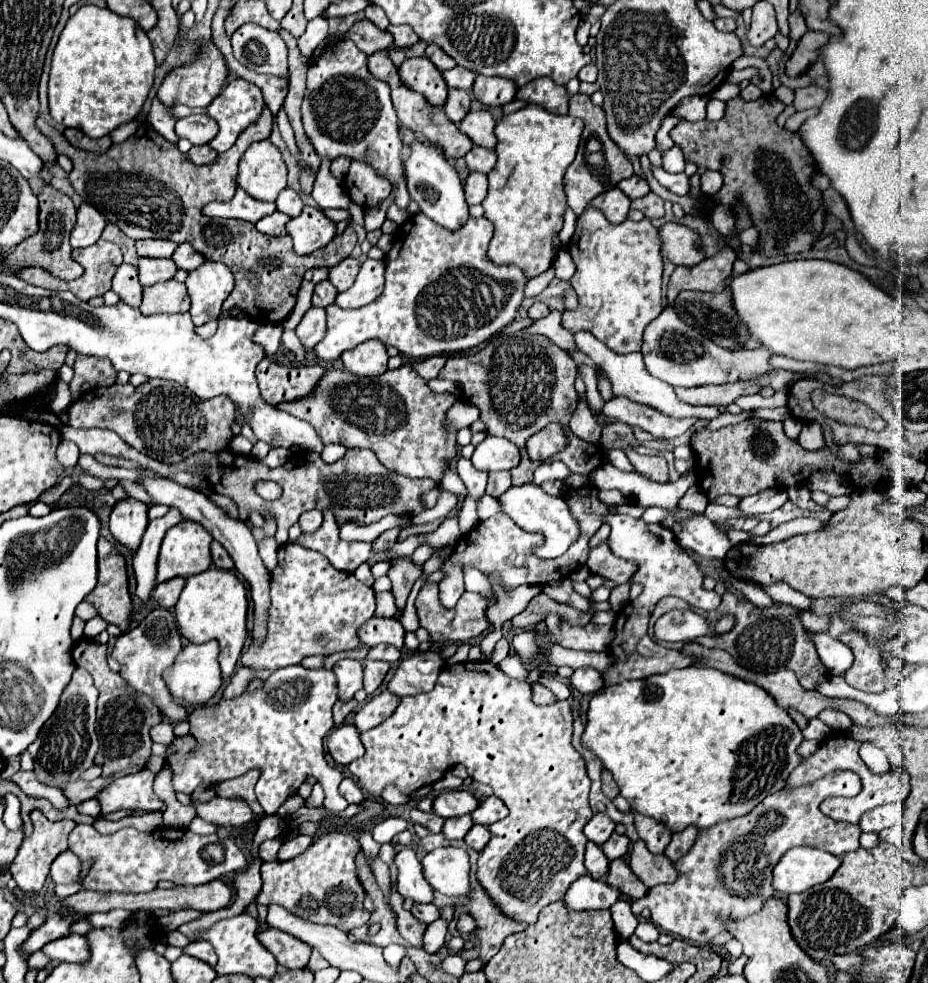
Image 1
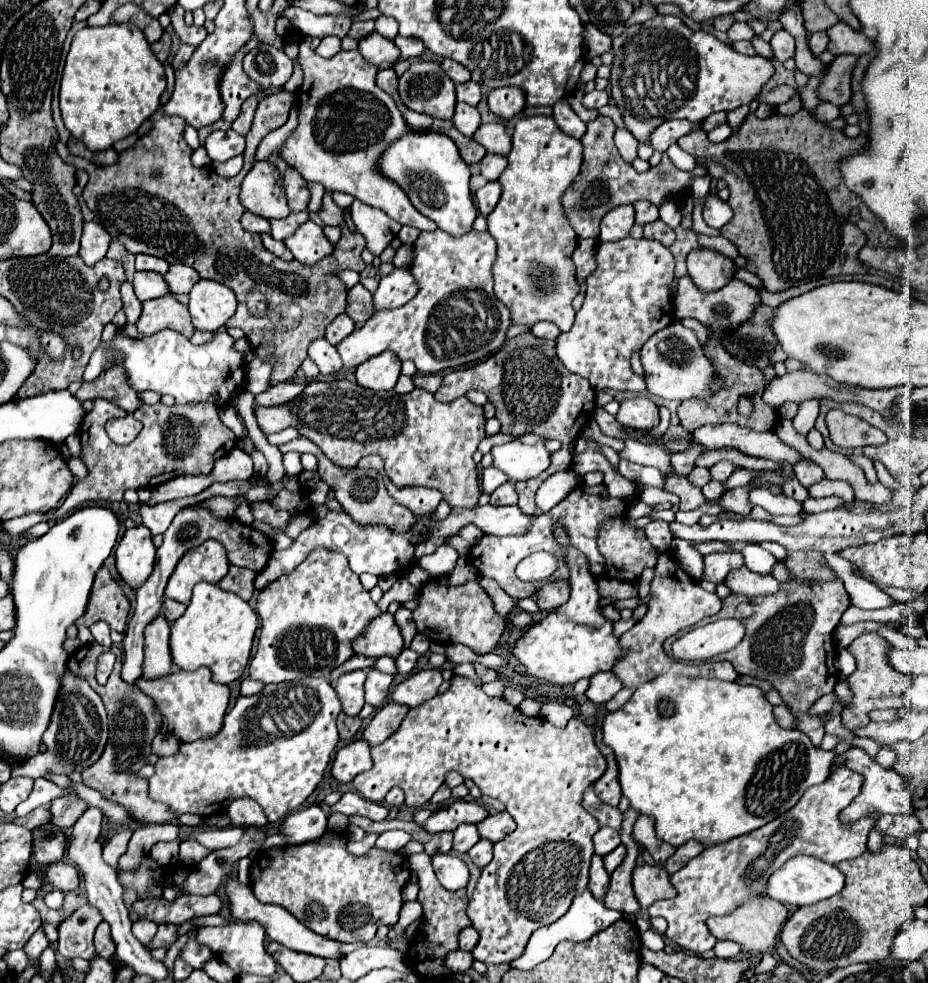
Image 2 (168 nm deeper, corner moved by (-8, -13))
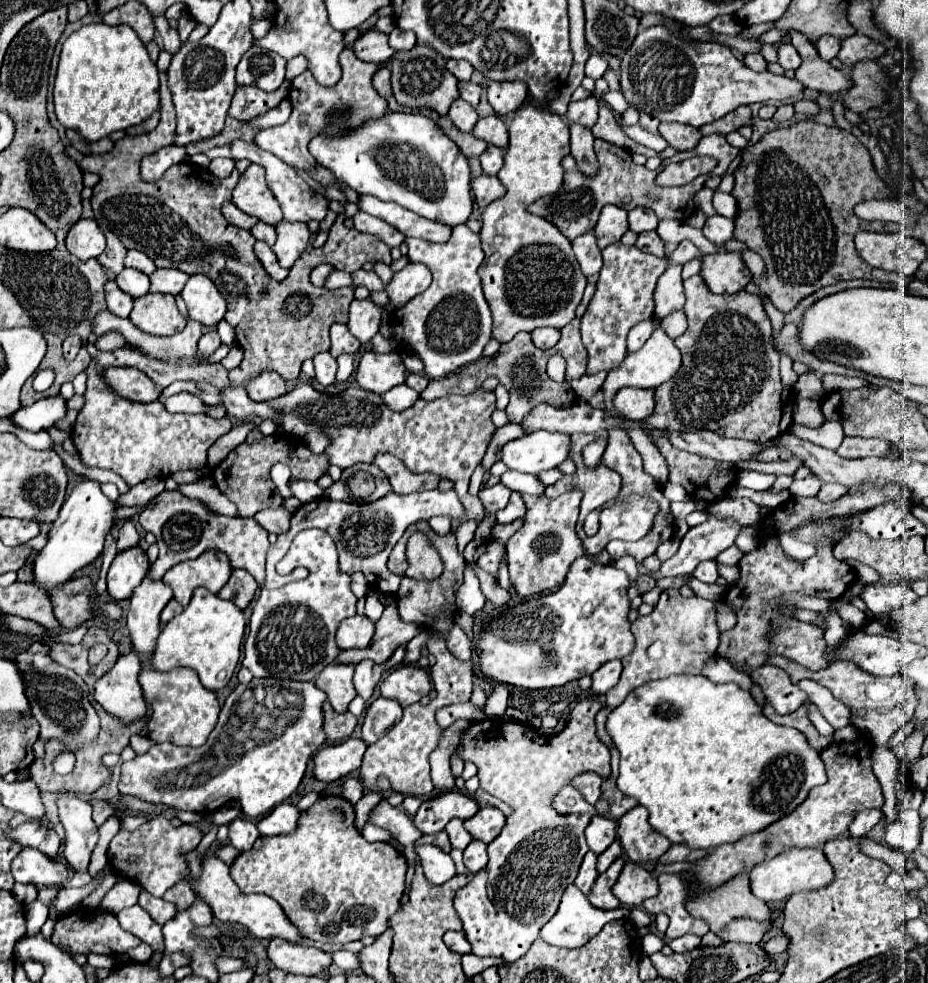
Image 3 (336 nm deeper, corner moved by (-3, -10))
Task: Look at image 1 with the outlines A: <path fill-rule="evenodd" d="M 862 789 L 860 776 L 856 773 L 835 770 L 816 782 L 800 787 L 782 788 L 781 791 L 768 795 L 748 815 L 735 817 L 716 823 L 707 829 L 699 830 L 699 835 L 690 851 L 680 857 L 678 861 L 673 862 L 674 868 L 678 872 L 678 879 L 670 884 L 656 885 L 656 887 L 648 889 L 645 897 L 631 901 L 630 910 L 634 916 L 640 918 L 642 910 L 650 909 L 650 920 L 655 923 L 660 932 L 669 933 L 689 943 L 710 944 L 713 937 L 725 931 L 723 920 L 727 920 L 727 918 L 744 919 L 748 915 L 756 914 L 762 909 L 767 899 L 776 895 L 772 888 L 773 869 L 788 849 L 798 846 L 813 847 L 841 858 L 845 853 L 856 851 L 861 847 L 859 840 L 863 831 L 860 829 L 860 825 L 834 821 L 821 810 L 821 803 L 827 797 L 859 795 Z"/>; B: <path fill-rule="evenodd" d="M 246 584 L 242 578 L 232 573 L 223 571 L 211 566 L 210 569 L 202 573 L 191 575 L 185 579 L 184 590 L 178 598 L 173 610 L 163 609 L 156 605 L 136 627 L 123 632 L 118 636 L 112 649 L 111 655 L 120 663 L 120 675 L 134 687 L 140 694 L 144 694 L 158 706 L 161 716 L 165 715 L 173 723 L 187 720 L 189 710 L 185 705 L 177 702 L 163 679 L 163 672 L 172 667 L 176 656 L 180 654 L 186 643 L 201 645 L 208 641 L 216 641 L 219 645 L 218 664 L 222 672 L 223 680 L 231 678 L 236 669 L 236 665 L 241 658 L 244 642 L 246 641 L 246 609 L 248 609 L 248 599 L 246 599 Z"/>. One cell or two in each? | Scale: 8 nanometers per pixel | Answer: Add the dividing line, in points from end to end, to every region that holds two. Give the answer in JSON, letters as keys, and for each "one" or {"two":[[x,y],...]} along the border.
{"A":"one","B":{"two":[[173,610],[175,625],[178,628],[179,634],[186,642]]}}

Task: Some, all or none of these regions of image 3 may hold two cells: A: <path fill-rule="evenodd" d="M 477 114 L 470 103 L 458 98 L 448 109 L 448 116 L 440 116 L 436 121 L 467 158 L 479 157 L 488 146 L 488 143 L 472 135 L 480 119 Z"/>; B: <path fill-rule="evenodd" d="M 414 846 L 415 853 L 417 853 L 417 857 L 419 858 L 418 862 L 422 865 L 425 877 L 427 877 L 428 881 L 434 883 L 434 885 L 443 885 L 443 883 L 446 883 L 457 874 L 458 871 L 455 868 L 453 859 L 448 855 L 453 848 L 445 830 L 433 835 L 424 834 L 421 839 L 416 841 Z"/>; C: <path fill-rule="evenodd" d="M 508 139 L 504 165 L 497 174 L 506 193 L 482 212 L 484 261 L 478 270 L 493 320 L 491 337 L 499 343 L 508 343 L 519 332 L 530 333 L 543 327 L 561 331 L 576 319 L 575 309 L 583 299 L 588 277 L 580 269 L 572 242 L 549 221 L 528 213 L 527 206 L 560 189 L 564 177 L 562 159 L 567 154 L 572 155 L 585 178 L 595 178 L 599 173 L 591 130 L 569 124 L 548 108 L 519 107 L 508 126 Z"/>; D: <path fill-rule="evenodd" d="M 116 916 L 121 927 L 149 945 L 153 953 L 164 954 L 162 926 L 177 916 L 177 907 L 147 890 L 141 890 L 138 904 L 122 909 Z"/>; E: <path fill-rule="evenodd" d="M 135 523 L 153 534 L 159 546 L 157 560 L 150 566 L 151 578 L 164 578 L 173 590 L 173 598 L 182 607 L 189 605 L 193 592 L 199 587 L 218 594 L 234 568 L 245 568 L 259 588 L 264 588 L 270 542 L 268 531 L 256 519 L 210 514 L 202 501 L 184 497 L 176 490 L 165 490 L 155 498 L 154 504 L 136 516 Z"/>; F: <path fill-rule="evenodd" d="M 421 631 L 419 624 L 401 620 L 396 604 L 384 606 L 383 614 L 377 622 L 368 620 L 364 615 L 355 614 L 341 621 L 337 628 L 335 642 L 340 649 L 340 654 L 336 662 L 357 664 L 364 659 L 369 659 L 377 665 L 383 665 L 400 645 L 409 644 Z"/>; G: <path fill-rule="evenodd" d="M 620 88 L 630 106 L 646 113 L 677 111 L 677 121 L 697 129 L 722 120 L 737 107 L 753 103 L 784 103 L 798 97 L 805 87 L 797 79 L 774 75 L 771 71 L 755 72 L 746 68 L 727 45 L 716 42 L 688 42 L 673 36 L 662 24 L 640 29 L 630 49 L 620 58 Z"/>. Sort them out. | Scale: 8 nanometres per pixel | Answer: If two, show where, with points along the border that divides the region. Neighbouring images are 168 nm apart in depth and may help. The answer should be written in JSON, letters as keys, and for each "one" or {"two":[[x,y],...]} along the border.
{"A":{"two":[[448,115],[456,128],[471,133]]},"B":{"two":[[416,844],[434,844],[448,853]]},"C":{"two":[[570,124],[569,139],[570,153]]},"D":{"two":[[138,903],[149,917],[161,926]]},"E":{"two":[[234,567],[222,552],[205,551],[194,559],[175,564],[164,577]]},"F":{"two":[[375,622],[374,633],[368,644],[361,648],[346,648],[340,651]]},"G":"one"}

